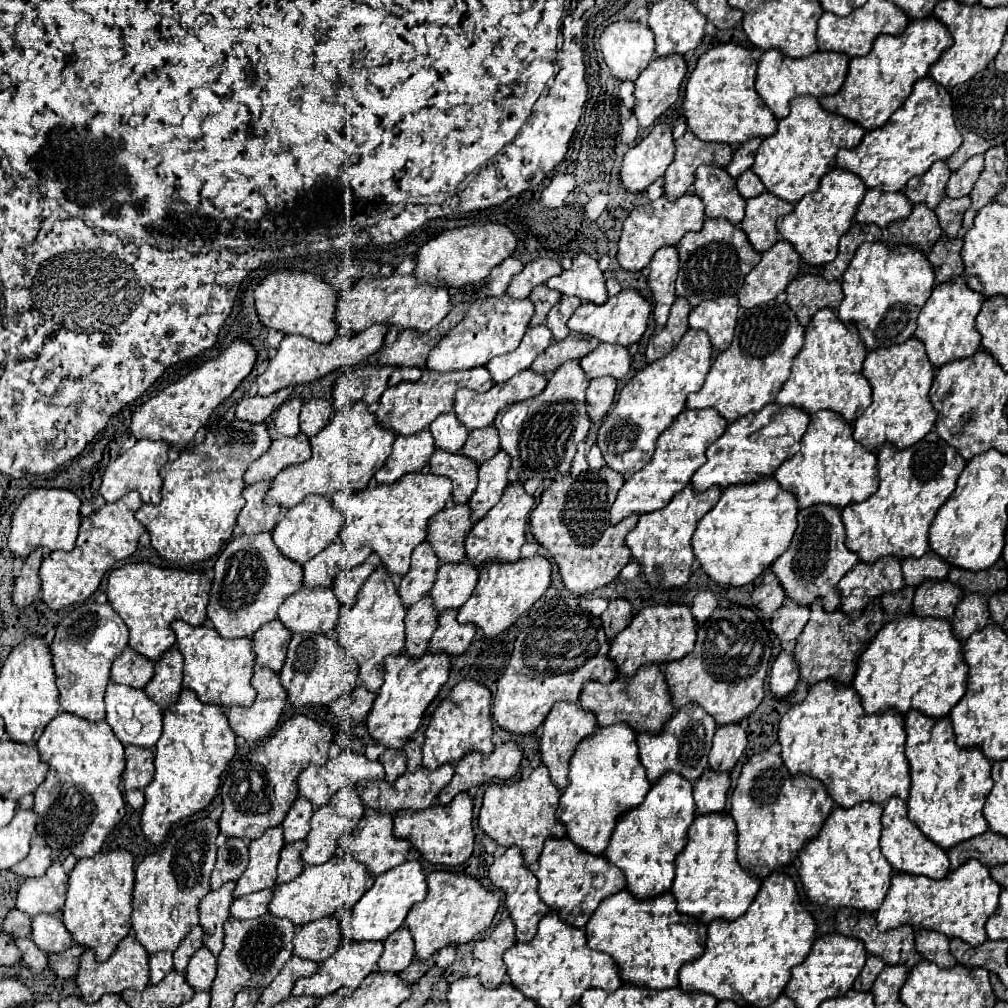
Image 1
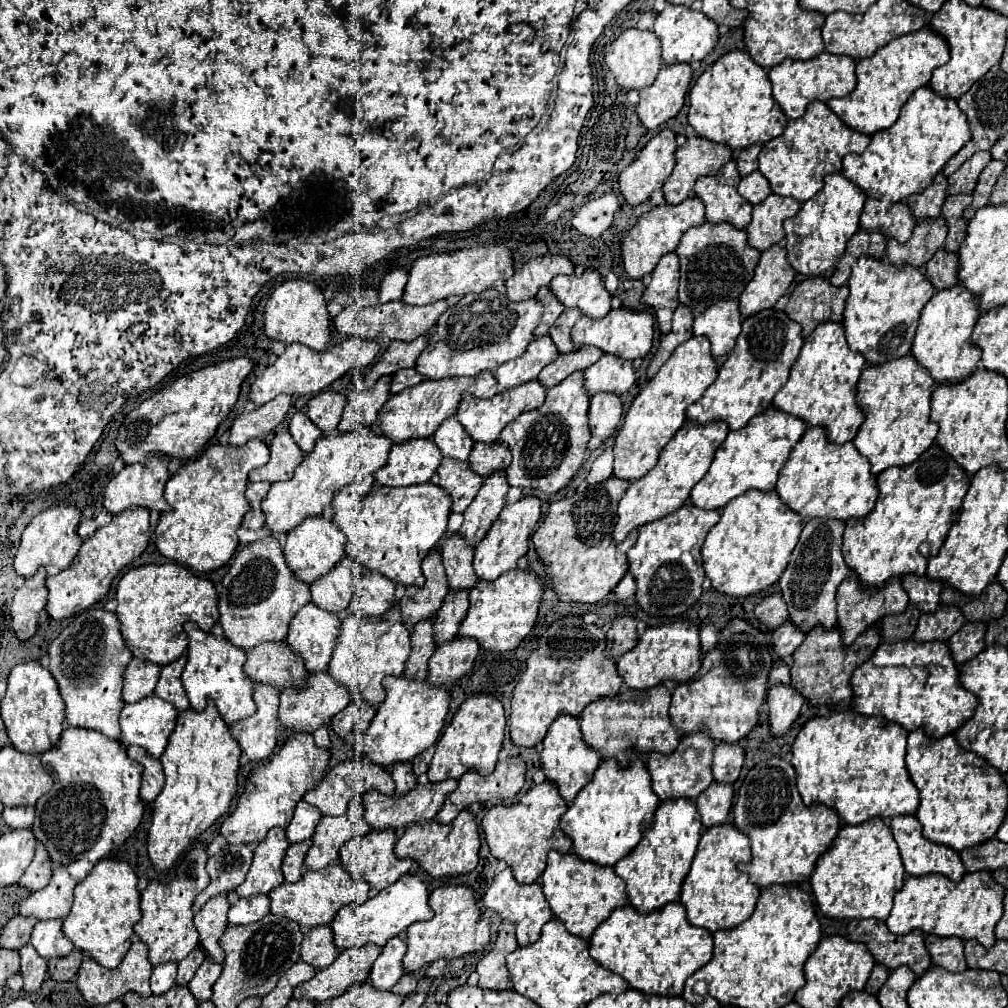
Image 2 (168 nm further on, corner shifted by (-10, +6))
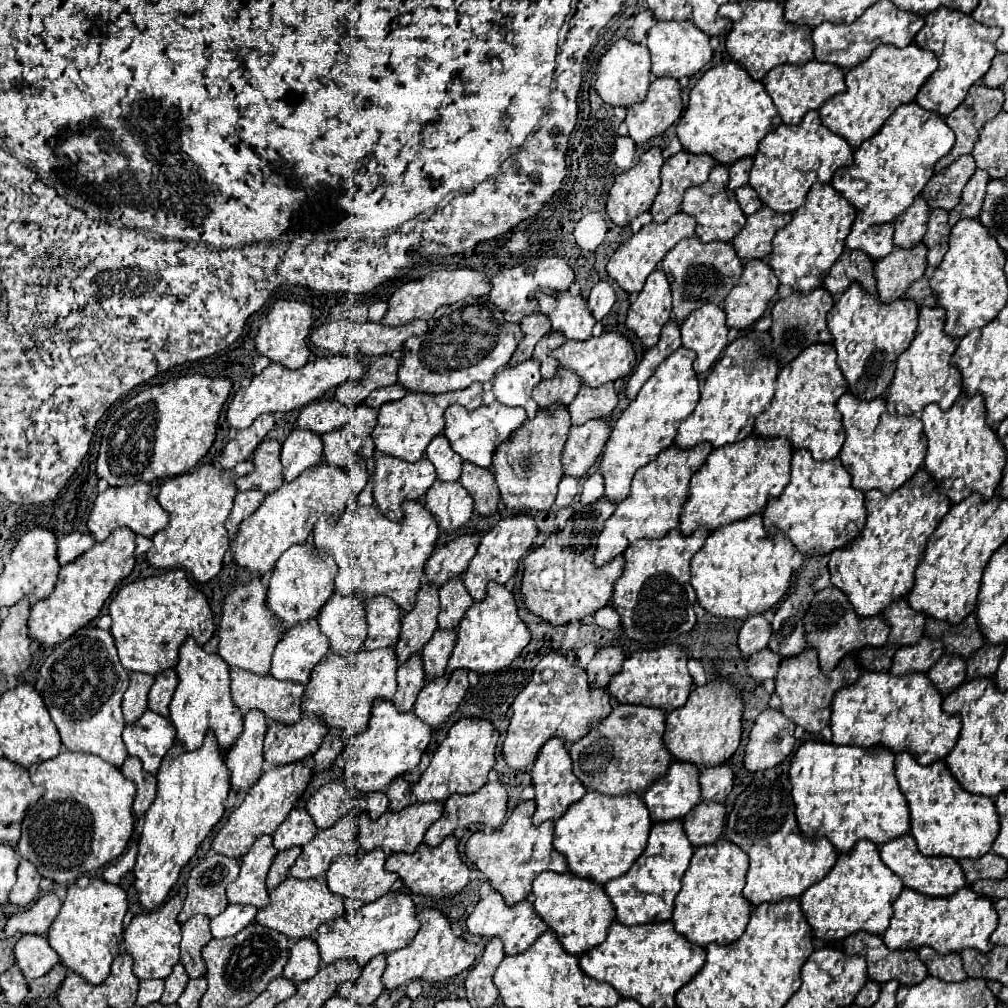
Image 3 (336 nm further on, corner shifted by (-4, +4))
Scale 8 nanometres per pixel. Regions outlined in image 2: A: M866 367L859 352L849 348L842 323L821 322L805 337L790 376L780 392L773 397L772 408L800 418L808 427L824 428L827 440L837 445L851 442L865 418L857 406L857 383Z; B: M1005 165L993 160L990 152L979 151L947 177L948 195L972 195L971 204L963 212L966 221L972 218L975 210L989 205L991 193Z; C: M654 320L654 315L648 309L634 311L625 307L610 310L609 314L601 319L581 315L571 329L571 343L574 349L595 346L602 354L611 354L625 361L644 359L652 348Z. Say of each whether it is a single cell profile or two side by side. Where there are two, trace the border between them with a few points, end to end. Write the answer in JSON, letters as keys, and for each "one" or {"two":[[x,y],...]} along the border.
{"A":"one","B":{"two":[[992,159],[978,174],[972,194]]},"C":"one"}

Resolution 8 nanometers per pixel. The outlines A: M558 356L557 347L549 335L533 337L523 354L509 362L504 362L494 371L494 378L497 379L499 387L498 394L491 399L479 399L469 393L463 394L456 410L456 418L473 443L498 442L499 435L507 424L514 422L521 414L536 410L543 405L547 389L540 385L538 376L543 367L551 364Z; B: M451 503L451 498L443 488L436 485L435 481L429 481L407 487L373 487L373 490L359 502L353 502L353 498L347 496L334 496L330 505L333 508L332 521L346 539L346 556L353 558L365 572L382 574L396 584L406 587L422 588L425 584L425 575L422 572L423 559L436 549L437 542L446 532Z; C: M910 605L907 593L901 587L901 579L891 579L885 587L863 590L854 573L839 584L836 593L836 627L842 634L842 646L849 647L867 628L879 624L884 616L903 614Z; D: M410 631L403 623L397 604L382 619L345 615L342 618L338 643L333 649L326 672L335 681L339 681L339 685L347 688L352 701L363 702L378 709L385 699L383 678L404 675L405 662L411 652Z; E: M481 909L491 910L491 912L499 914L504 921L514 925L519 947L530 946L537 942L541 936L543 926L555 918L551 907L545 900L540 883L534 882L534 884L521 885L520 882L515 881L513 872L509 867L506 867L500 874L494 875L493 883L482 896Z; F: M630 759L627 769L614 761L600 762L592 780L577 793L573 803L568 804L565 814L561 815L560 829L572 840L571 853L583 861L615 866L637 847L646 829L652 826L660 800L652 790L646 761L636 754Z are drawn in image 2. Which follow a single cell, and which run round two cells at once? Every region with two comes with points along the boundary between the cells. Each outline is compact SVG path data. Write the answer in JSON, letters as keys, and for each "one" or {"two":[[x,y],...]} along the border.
{"A":{"two":[[537,380],[527,381],[509,389],[502,388],[499,390]]},"B":"one","C":"one","D":"one","E":"one","F":"one"}

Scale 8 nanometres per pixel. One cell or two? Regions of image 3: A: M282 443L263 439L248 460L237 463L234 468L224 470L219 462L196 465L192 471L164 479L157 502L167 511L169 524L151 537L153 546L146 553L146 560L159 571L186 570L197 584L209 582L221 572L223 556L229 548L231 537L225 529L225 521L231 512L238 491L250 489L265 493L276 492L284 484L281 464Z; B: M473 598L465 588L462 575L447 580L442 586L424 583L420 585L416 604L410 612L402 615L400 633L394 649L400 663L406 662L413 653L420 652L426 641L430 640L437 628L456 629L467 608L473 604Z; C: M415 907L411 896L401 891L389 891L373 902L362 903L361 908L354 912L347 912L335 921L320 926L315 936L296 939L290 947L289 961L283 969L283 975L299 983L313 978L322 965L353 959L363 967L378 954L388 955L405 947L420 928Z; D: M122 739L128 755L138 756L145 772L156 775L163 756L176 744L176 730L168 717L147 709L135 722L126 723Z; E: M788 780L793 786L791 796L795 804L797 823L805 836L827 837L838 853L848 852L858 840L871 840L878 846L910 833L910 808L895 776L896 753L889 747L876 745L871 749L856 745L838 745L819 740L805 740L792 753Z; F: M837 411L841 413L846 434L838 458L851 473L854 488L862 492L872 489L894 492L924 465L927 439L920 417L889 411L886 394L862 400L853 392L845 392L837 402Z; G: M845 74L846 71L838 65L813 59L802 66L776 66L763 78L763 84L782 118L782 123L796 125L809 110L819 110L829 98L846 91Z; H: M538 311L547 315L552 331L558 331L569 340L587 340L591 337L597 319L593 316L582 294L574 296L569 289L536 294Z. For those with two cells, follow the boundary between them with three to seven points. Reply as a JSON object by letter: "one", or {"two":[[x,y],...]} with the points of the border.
{"A":{"two":[[251,458],[253,468],[235,481],[238,490]]},"B":{"two":[[439,587],[437,592],[439,610],[436,616],[438,626]]},"C":{"two":[[314,936],[313,938],[322,964]]},"D":"one","E":"one","F":"one","G":"one","H":"one"}

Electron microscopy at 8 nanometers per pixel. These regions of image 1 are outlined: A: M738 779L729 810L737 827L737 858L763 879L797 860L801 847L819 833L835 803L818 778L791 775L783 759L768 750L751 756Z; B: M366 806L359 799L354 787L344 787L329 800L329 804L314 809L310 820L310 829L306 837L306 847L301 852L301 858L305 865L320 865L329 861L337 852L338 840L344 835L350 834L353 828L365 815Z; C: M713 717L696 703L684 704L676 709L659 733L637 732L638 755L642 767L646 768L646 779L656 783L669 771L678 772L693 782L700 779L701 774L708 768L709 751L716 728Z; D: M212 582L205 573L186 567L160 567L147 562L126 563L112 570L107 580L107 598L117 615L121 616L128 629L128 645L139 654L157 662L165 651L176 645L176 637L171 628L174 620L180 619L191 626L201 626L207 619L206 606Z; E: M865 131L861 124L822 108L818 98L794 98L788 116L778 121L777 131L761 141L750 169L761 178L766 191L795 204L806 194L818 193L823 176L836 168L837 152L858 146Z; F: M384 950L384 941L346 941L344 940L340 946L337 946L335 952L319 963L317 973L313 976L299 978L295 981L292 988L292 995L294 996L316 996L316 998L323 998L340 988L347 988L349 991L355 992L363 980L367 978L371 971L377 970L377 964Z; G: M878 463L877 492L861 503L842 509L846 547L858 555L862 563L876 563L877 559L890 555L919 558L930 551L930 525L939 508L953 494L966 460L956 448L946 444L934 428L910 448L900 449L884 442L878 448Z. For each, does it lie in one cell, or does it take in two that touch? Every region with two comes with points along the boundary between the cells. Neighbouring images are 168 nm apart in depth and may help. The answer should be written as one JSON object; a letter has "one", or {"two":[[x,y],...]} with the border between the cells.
{"A":"one","B":"one","C":"one","D":"one","E":"one","F":"one","G":"one"}

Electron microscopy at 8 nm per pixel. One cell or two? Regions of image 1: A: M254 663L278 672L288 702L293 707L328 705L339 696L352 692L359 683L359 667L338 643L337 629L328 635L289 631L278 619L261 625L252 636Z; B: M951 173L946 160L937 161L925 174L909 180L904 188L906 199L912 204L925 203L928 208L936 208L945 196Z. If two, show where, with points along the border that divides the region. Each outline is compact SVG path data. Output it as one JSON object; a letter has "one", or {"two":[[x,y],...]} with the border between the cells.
{"A":{"two":[[292,633],[285,659],[279,672]]},"B":"one"}

